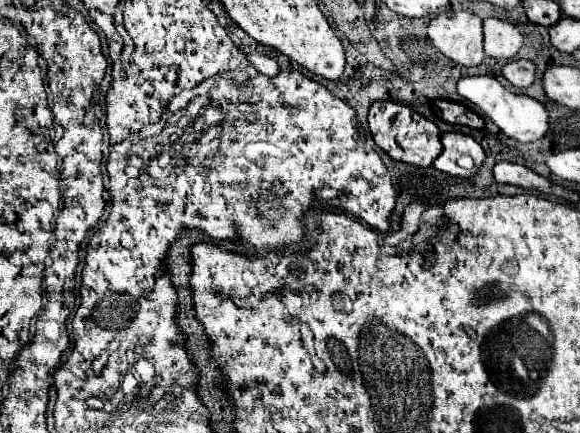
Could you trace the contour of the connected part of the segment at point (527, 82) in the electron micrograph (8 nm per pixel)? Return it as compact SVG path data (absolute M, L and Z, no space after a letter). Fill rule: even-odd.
M518 59L518 61L510 61L502 67L502 75L518 89L526 89L534 83L534 63L530 63L528 59Z

